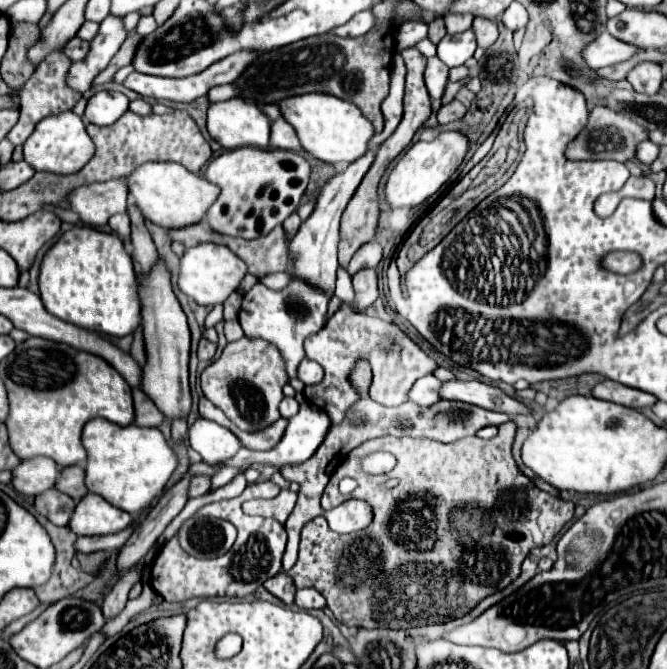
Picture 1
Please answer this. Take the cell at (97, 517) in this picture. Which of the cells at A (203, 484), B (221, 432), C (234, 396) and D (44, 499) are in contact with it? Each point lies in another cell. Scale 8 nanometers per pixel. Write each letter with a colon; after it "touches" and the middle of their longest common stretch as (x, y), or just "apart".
A: apart
B: apart
C: apart
D: touches (72, 514)

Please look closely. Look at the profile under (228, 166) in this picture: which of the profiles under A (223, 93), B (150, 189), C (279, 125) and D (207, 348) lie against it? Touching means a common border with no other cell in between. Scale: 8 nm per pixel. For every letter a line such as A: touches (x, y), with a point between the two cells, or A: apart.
A: apart
B: touches (218, 194)
C: touches (289, 150)
D: apart

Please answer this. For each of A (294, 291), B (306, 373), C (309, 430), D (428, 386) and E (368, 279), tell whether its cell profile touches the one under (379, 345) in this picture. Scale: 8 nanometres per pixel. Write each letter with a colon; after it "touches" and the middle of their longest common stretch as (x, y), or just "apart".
A: touches (311, 335)
B: touches (319, 364)
C: touches (327, 415)
D: touches (414, 382)
E: touches (357, 310)

